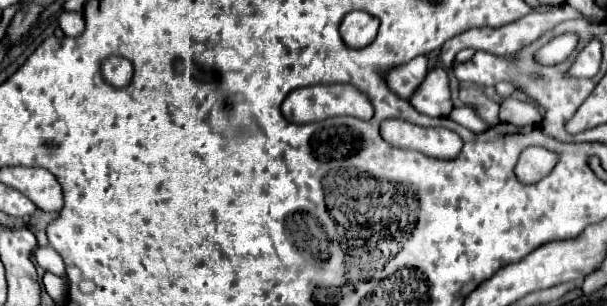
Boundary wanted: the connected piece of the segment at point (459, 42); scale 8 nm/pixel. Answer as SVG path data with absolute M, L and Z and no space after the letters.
M511 22L501 28L471 28L453 36L441 48L441 64L451 66L455 54L463 48L485 50L497 56L515 56L521 50L521 22Z

